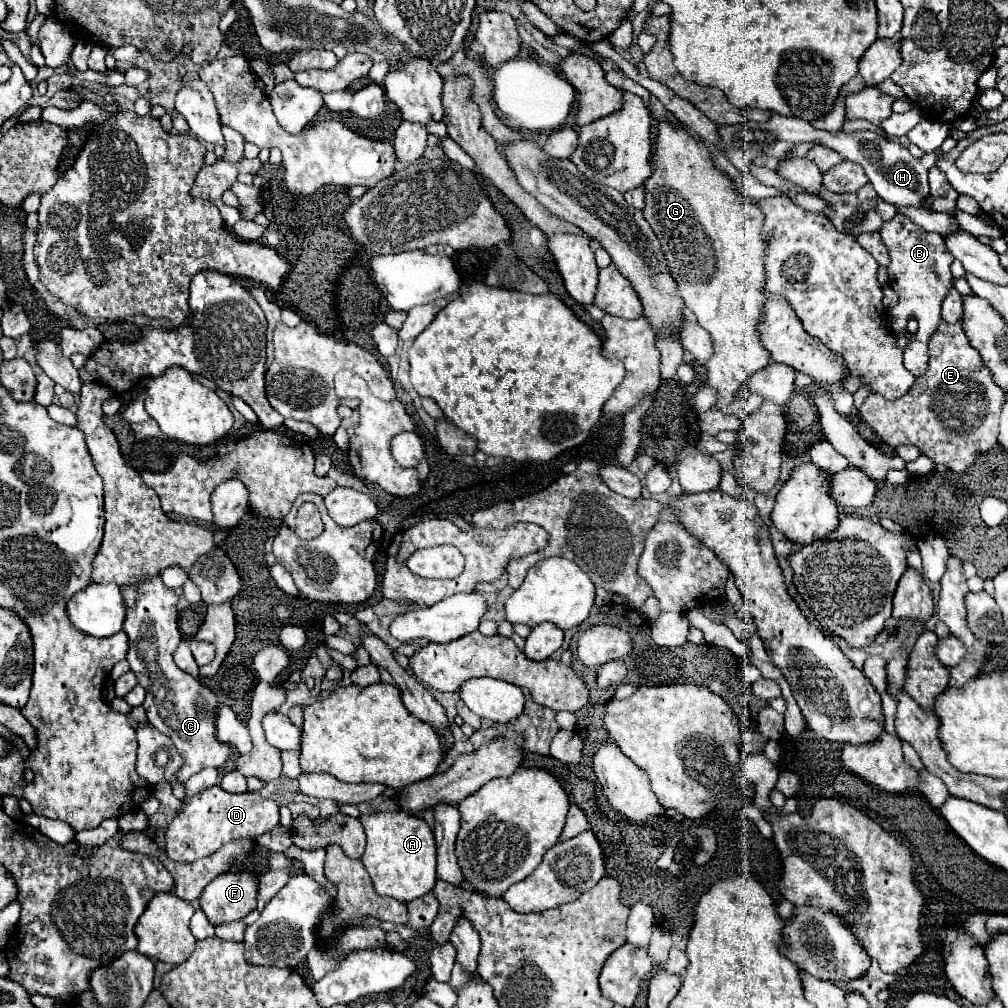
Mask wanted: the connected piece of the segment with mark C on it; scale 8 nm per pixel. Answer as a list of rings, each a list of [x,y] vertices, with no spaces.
[[[161,577],[139,581],[121,591],[125,601],[123,631],[129,635],[127,661],[137,675],[137,681],[147,691],[143,709],[147,711],[149,723],[163,735],[169,735],[177,753],[183,757],[184,763],[176,775],[177,782],[185,783],[206,767],[218,769],[227,761],[229,747],[219,743],[216,737],[217,697],[211,689],[203,687],[195,677],[183,673],[173,663],[173,649],[183,637],[177,627],[179,597],[163,585]]]

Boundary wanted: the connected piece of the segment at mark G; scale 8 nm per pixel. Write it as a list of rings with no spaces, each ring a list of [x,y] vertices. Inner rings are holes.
[[[669,119],[659,121],[653,155],[655,171],[643,183],[643,215],[661,243],[685,307],[691,309],[699,325],[711,333],[715,353],[707,363],[707,381],[719,391],[715,405],[723,413],[735,415],[745,407],[745,381],[749,381],[749,373],[755,373],[771,363],[769,351],[763,347],[757,331],[757,325],[761,325],[765,317],[765,255],[769,237],[765,235],[763,211],[759,209],[757,201],[747,197],[739,185],[715,165],[711,151],[689,133],[691,129],[681,123],[673,123]]]

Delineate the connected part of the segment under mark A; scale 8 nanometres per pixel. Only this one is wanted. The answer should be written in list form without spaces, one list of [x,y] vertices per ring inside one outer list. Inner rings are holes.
[[[405,811],[399,813],[371,813],[359,817],[367,835],[367,847],[361,857],[369,877],[373,879],[379,895],[395,897],[397,901],[409,903],[427,895],[435,881],[435,837],[429,825]]]

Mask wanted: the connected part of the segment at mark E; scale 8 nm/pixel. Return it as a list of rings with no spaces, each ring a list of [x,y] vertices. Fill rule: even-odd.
[[[961,319],[955,321],[955,323],[945,323],[945,321],[941,321],[941,325],[937,327],[937,331],[931,335],[931,341],[929,341],[929,369],[927,369],[925,375],[917,377],[917,381],[915,381],[915,385],[911,387],[909,393],[905,393],[901,399],[895,399],[895,401],[887,401],[887,399],[881,397],[879,393],[871,393],[871,395],[865,399],[865,403],[861,405],[861,417],[873,427],[873,431],[875,431],[887,445],[891,445],[891,447],[899,447],[899,445],[907,445],[907,443],[917,445],[923,455],[931,457],[935,463],[947,465],[949,469],[951,469],[951,453],[979,453],[979,455],[981,455],[981,453],[985,453],[985,451],[989,451],[989,449],[997,443],[999,417],[1001,417],[1001,407],[1003,407],[1003,391],[991,381],[991,373],[985,369],[985,365],[983,365],[979,353],[969,345],[967,335],[965,335],[963,329],[961,329],[961,323],[963,323]]]

